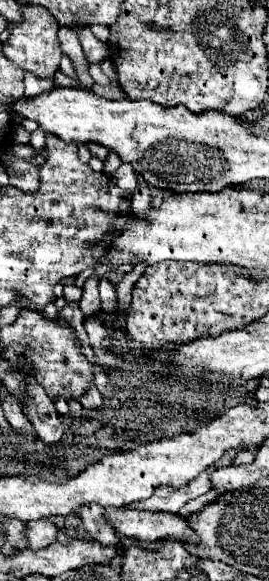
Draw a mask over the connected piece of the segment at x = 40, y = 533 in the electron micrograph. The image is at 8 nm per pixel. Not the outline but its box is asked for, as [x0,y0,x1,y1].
[28,519,58,549]

